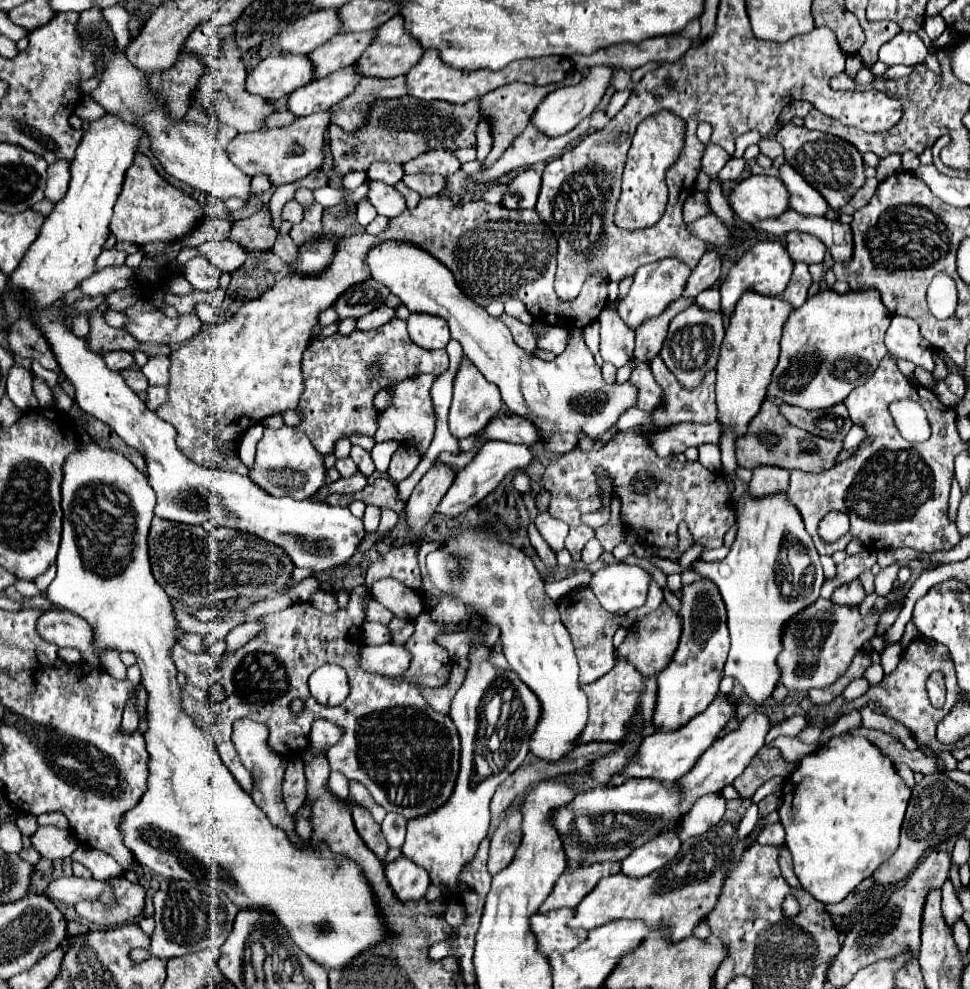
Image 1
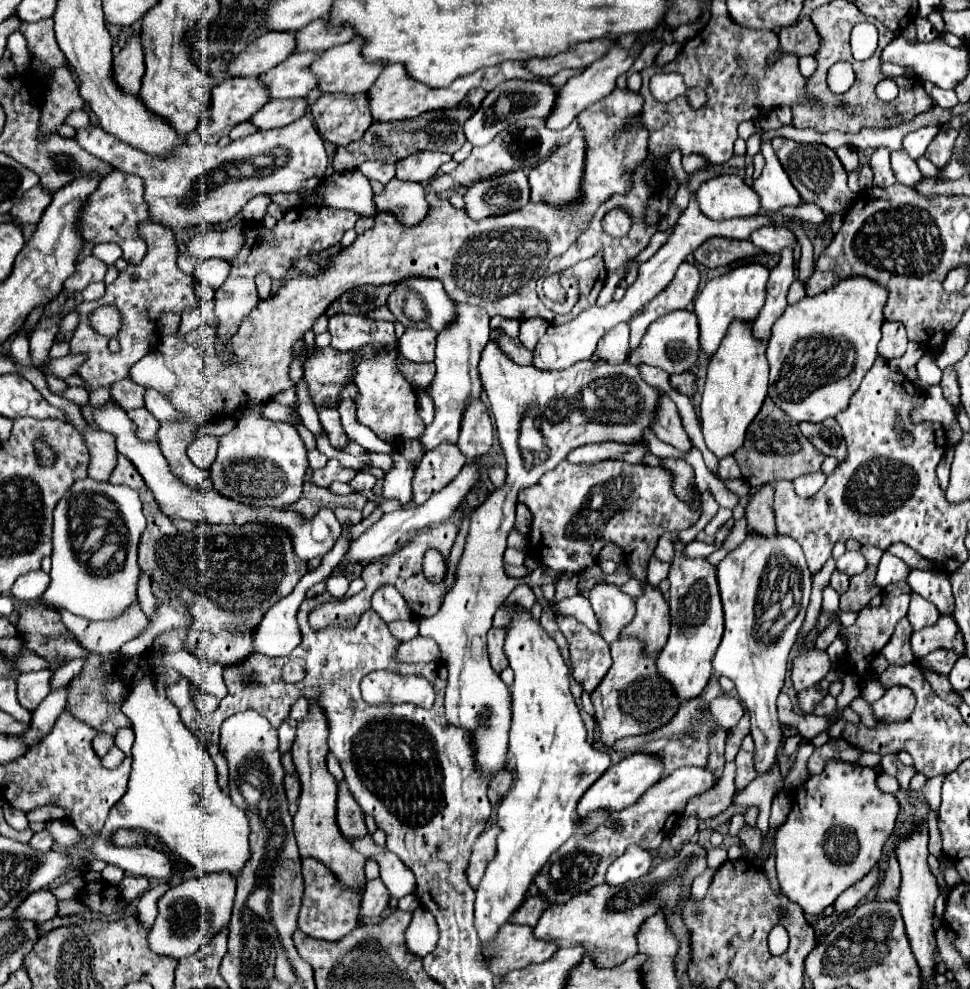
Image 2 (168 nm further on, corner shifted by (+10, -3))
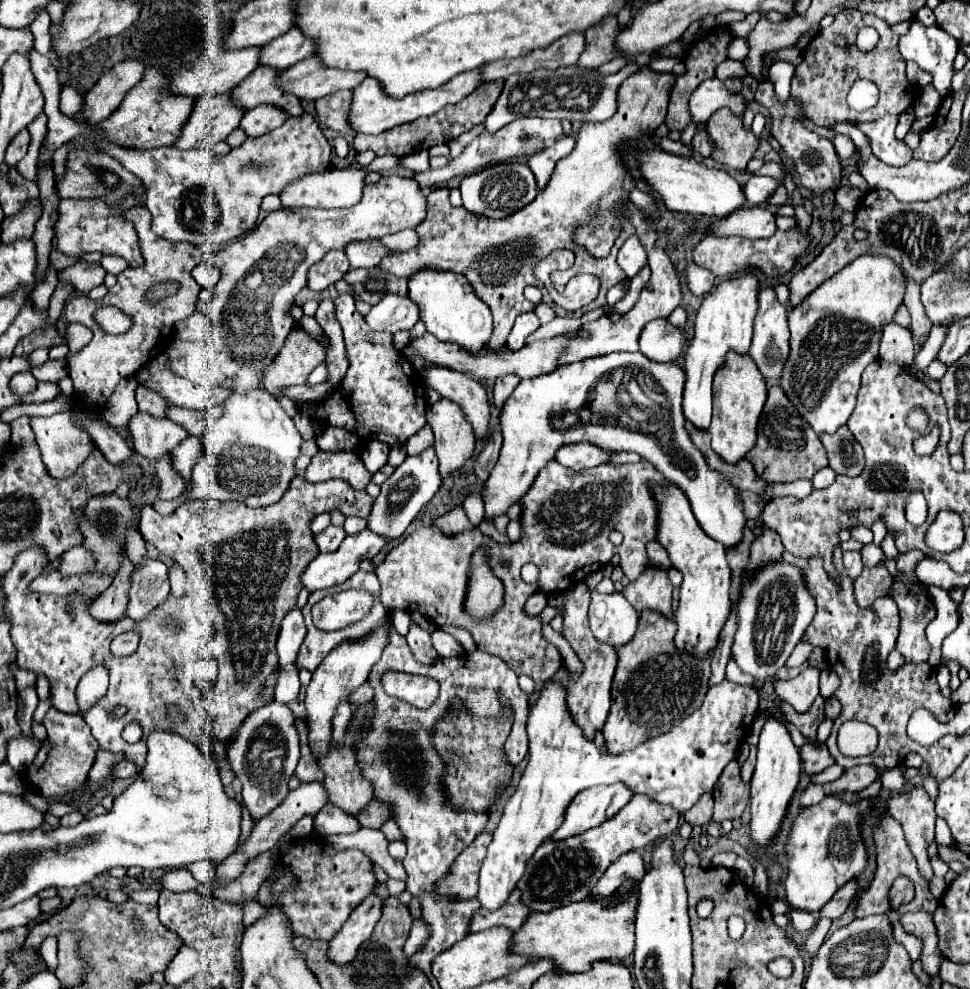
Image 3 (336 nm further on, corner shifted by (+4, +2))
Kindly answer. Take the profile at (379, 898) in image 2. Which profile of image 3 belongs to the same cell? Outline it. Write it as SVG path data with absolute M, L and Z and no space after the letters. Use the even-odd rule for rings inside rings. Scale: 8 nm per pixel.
M370 893L348 917L342 929L330 939L328 945L328 959L336 965L352 963L354 955L358 953L360 945L370 939L378 919L382 915L382 901Z

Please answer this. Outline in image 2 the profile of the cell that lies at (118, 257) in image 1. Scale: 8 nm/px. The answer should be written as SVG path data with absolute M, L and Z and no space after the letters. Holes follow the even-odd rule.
M86 256L84 260L78 262L76 272L65 281L63 288L69 293L81 292L86 284L104 280L106 270L108 270L108 266L102 260L98 260L94 256Z

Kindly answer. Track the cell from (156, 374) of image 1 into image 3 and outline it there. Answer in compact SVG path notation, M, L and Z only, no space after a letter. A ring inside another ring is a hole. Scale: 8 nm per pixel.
M168 407L166 415L178 423L180 427L184 427L188 431L190 437L200 437L204 427L206 427L206 419L204 419L204 411L190 411L184 407Z

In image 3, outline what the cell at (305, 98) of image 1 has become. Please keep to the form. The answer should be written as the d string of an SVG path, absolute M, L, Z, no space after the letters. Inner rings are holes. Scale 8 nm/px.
M262 105L262 107L254 107L244 113L240 121L240 129L246 133L246 137L260 137L280 127L286 119L288 115L282 109Z

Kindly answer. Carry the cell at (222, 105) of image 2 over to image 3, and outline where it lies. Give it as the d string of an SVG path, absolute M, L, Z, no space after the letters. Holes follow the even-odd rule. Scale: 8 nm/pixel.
M204 95L196 99L192 115L182 127L174 147L204 149L224 141L240 123L242 109L230 101L230 95Z

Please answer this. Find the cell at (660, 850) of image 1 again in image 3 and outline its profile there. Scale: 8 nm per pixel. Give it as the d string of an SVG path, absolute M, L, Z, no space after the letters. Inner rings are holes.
M628 851L626 855L620 855L602 875L602 879L598 879L598 883L592 887L590 897L592 899L604 899L610 897L626 879L636 879L640 881L644 877L646 869L642 863L642 857L636 851Z

